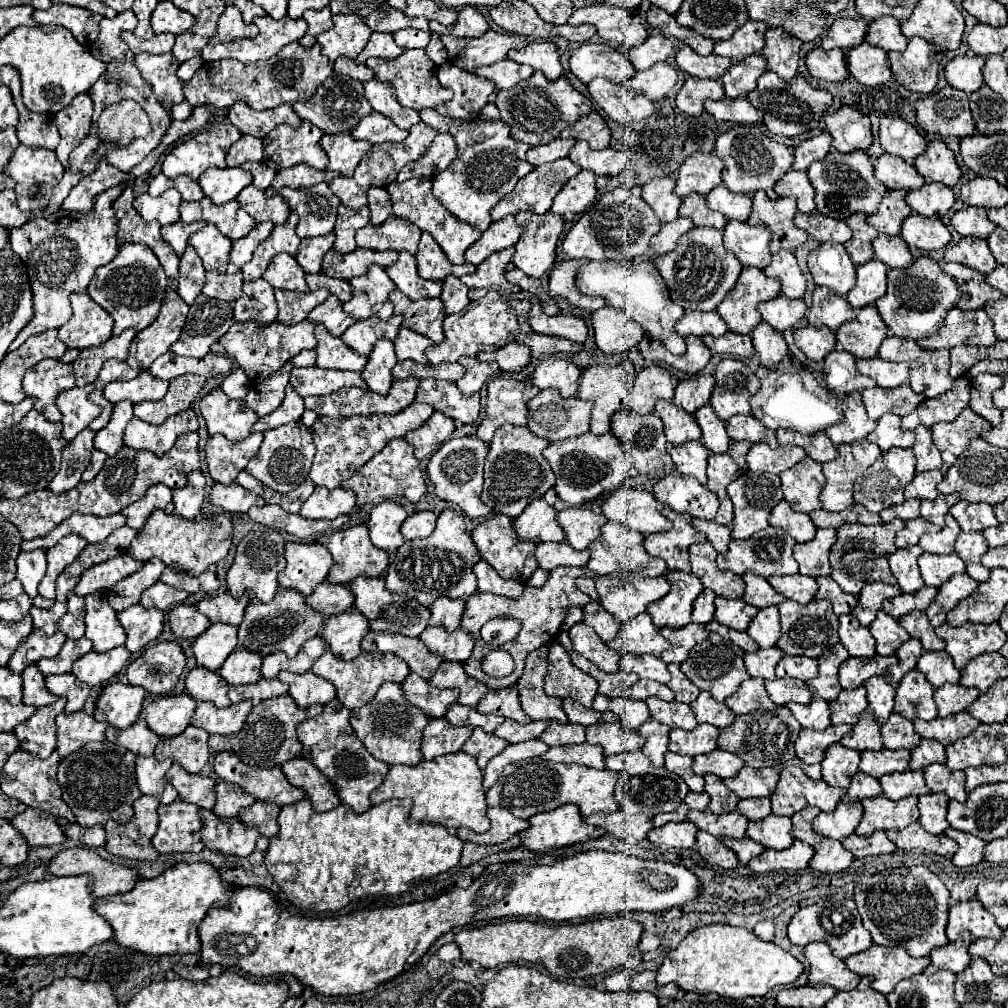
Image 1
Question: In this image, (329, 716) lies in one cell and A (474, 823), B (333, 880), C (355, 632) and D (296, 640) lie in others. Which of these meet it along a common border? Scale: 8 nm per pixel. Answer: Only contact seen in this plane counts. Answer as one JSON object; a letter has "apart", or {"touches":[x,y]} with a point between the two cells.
{"A":{"touches":[378,786]},"B":{"touches":[354,810]},"C":"apart","D":"apart"}

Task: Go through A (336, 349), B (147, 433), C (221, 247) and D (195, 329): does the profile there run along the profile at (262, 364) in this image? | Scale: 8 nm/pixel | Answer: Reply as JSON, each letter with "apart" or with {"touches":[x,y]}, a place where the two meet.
{"A":{"touches":[314,336]},"B":"apart","C":"apart","D":{"touches":[225,331]}}

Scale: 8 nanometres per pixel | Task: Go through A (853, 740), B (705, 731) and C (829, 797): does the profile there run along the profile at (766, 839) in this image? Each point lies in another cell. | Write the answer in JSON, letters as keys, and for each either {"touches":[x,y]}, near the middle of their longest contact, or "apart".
{"A":"apart","B":"apart","C":{"touches":[780,815]}}

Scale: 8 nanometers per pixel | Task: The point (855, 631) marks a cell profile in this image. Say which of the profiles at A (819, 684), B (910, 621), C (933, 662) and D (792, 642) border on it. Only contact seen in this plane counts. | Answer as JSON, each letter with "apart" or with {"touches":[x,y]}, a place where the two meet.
{"A":{"touches":[845,647]},"B":"apart","C":"apart","D":{"touches":[838,628]}}

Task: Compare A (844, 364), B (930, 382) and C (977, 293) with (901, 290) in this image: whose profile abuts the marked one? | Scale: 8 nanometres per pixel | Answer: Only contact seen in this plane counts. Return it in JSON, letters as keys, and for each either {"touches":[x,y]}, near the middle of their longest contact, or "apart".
{"A":"apart","B":{"touches":[903,337]},"C":{"touches":[954,281]}}

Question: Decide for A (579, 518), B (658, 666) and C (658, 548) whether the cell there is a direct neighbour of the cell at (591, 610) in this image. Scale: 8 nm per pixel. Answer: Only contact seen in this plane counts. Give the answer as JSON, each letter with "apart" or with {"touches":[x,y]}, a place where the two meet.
{"A":"apart","B":"apart","C":"apart"}

